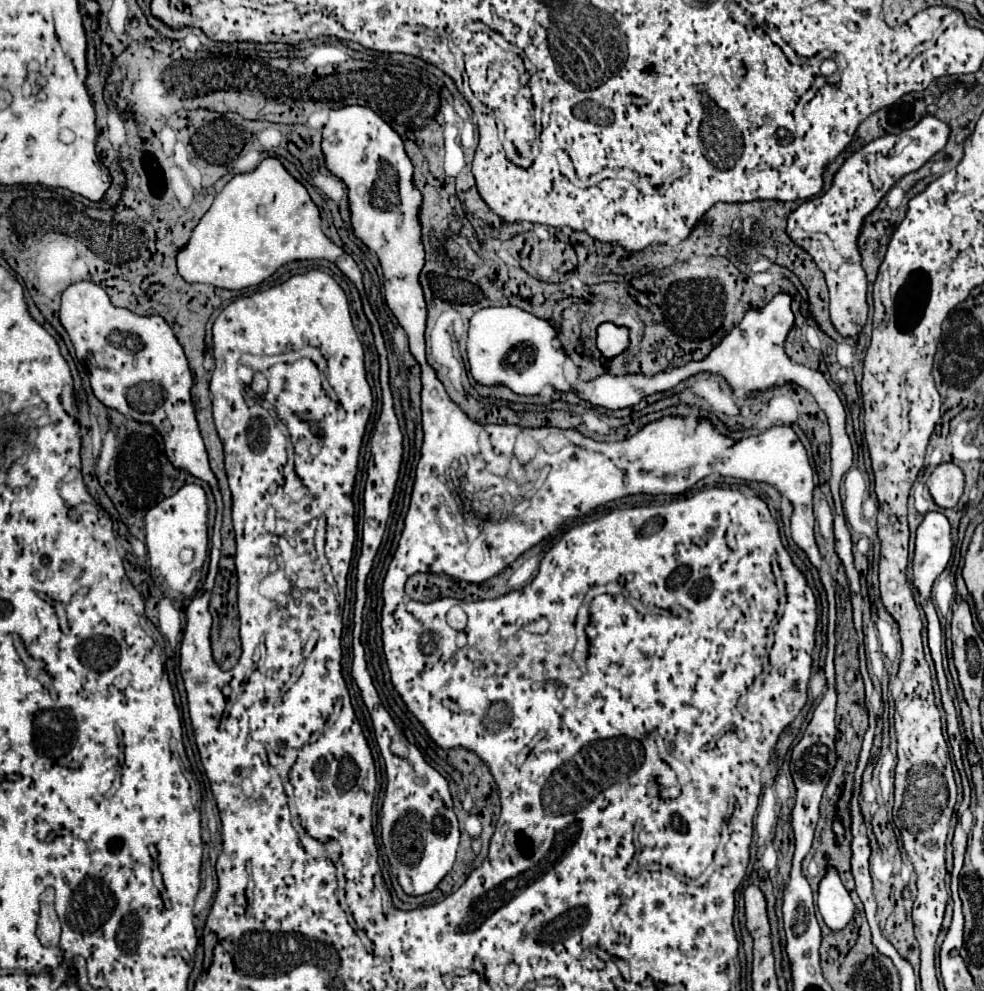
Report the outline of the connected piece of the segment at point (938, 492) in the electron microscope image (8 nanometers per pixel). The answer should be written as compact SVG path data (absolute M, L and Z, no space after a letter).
M939 464L927 480L929 492L937 502L937 506L941 508L957 506L963 494L963 484L965 484L965 474L955 464Z

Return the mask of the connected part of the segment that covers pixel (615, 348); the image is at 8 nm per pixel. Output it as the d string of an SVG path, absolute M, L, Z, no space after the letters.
M603 322L599 326L597 348L605 358L615 358L629 348L629 328L617 326L613 322Z

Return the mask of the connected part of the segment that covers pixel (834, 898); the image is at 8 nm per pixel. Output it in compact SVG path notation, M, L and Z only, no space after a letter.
M833 868L825 874L825 878L819 884L817 906L825 924L835 932L845 928L853 916L853 900L849 892L843 888L837 870Z

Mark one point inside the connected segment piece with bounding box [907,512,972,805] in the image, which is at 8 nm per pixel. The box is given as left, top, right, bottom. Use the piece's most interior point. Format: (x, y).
(933, 546)

